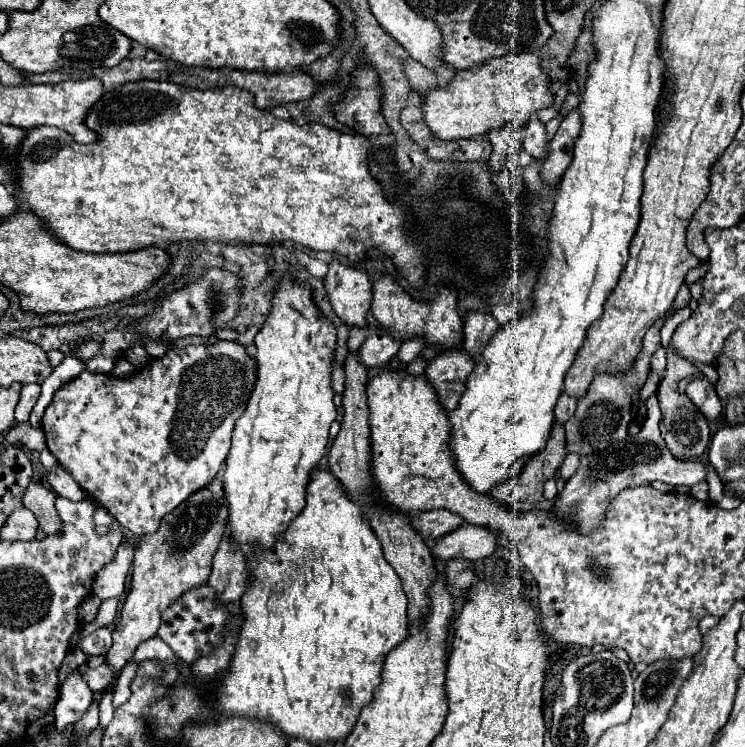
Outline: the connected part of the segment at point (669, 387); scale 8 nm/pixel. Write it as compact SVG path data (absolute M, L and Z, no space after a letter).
M671 346L667 348L667 370L665 370L665 376L657 388L657 398L659 398L659 408L663 412L663 420L659 424L661 428L661 436L667 444L667 448L671 450L671 454L677 458L677 460L695 460L699 458L707 446L709 446L709 440L711 440L711 430L707 426L707 420L705 416L699 412L699 408L687 398L687 394L683 394L679 390L681 382L687 378L687 374L695 374L695 368L689 360L681 358Z

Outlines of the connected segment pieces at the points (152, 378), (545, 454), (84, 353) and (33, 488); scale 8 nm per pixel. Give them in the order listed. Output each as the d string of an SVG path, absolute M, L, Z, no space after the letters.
M219 340L217 346L207 346L207 344L199 344L199 346L185 346L185 348L169 348L167 354L163 358L153 358L145 368L137 370L131 376L125 378L117 378L113 374L91 374L91 372L81 372L77 378L73 378L71 382L63 384L55 396L53 402L49 404L49 408L45 410L43 416L43 430L45 430L45 438L47 438L47 448L53 452L53 456L59 460L59 464L63 464L73 478L79 482L79 486L93 496L107 512L111 512L115 516L115 520L129 532L133 534L151 534L157 530L159 522L163 516L167 516L169 512L173 512L183 500L187 500L193 492L201 490L201 486L209 484L209 480L213 480L213 476L221 470L229 448L231 448L231 434L235 428L235 420L241 416L241 412L245 410L245 404L253 392L253 384L257 380L257 364L255 360L251 360L245 354L245 348L235 344L235 342L225 342Z
M555 422L553 430L551 430L551 438L547 440L547 446L541 452L537 452L537 456L533 456L529 460L529 464L525 464L525 468L515 478L501 482L501 484L495 484L491 488L491 496L495 500L503 502L505 506L511 506L513 510L535 510L535 508L547 510L547 508L551 508L553 502L543 498L543 484L545 484L545 480L557 476L557 468L561 466L565 456L567 456L567 452L565 452L565 428L563 428L563 424Z
M89 340L79 345L76 356L80 359L90 359L101 350L101 342Z
M35 480L29 482L29 486L25 488L25 494L23 494L23 506L35 514L39 526L47 534L61 530L61 518L57 516L57 510L55 510L55 498L57 498L57 494L53 490L41 486Z

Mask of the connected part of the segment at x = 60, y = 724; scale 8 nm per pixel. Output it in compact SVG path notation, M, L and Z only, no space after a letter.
M73 670L67 676L67 680L61 684L59 702L53 709L57 731L64 731L70 724L75 726L87 712L91 700L93 700L91 688L87 686L87 682L79 674L79 670Z

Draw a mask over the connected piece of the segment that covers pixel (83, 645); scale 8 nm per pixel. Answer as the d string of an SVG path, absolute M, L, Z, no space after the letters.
M99 628L99 630L91 632L89 636L81 638L79 648L87 656L103 656L111 648L111 632L107 628Z

